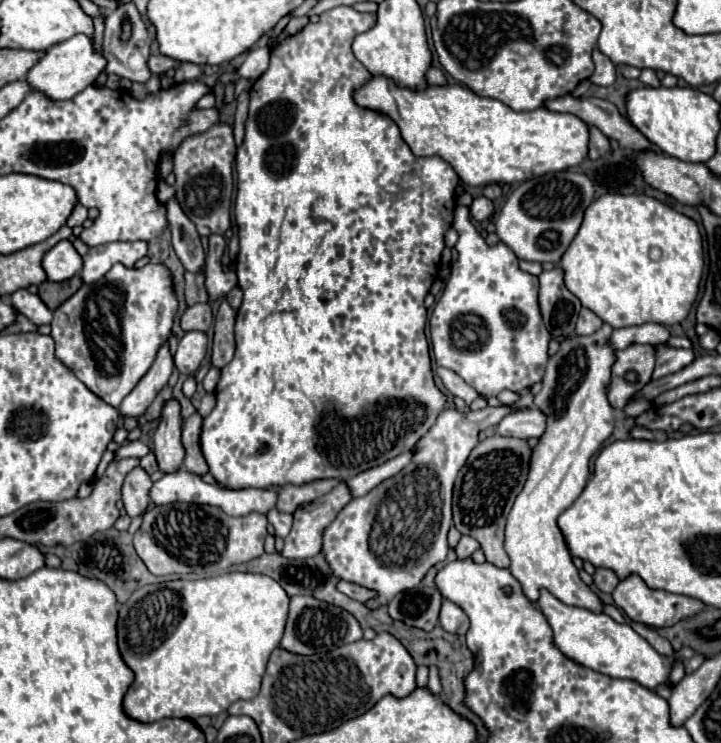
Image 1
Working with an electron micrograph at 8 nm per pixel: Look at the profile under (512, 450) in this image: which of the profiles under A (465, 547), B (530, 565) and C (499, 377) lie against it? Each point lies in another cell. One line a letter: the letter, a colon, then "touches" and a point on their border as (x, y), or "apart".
A: touches (474, 539)
B: touches (511, 509)
C: apart

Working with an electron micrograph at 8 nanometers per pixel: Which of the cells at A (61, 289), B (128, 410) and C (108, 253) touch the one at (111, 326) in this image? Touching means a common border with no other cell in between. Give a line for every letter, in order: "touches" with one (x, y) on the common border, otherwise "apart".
A: touches (67, 299)
B: touches (143, 375)
C: touches (108, 272)

